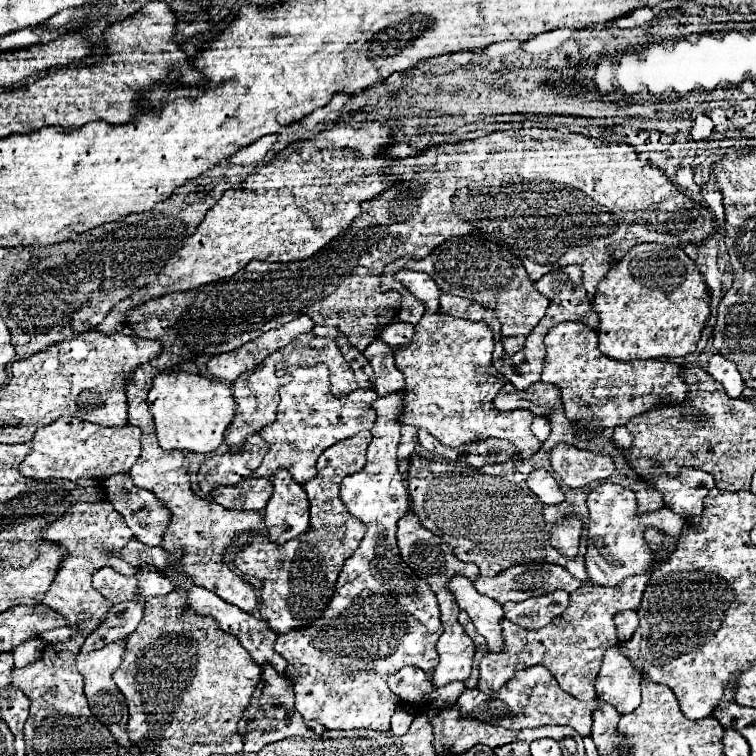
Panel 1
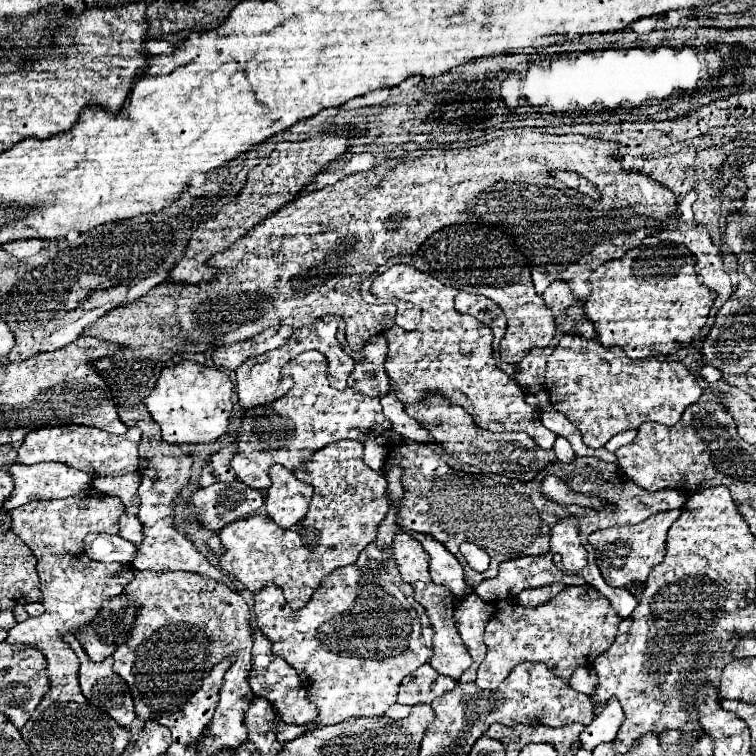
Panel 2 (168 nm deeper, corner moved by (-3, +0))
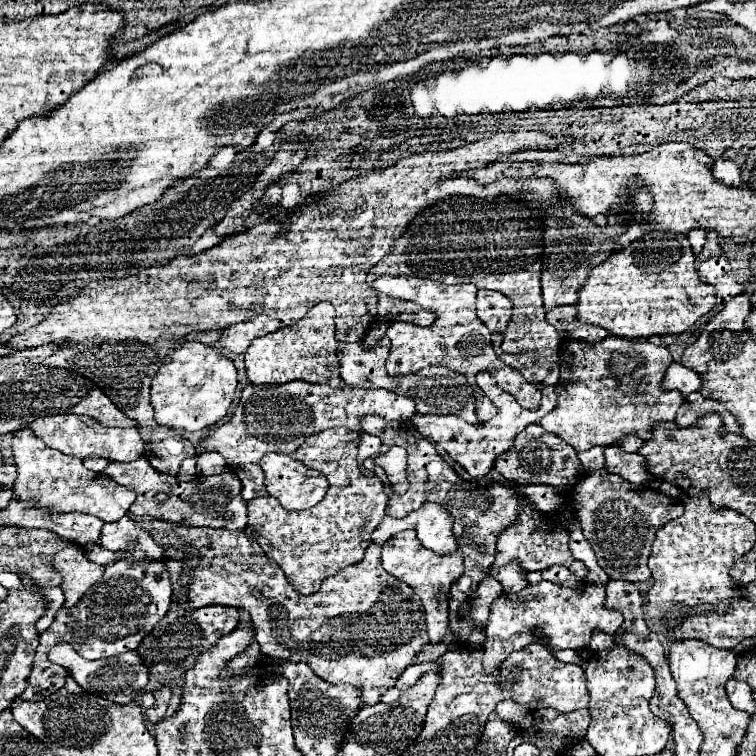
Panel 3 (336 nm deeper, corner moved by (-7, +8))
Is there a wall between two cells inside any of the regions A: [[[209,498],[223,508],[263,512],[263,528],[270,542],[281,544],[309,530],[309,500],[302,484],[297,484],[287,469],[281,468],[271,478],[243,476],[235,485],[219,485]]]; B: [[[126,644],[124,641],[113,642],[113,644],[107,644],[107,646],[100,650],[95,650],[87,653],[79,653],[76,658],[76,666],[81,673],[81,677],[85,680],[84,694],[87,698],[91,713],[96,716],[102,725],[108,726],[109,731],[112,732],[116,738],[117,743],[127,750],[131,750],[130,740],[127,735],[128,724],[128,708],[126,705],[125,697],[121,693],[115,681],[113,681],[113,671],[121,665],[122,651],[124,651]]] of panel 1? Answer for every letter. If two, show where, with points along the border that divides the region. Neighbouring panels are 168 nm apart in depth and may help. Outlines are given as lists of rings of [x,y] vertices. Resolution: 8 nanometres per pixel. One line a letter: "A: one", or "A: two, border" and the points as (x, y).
A: two, border (271, 478), (273, 489), (263, 511)
B: one

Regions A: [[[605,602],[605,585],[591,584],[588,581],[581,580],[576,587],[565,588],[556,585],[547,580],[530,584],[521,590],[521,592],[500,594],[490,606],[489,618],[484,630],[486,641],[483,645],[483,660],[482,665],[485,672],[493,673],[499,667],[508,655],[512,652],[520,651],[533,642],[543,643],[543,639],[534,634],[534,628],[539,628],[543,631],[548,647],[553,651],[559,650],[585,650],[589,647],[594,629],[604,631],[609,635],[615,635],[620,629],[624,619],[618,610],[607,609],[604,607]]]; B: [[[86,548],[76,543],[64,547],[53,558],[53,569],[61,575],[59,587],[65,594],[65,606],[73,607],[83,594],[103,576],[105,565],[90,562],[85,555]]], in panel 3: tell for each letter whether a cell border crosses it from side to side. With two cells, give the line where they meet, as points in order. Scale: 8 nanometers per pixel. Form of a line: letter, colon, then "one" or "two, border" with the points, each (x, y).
A: one
B: one

